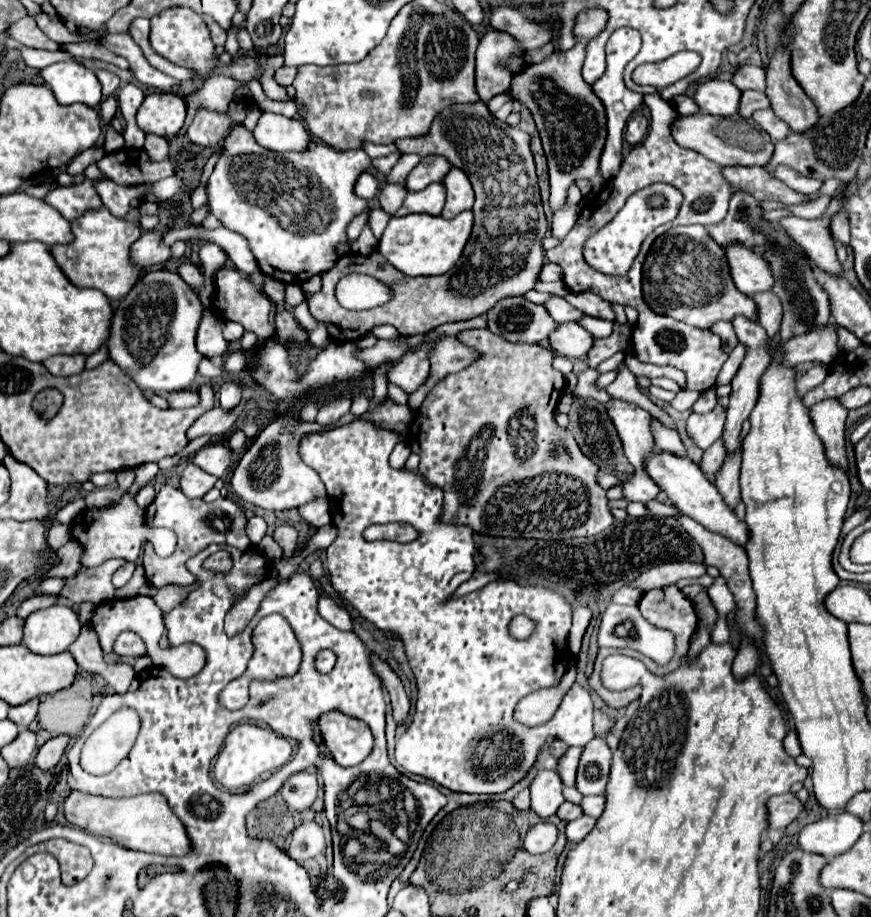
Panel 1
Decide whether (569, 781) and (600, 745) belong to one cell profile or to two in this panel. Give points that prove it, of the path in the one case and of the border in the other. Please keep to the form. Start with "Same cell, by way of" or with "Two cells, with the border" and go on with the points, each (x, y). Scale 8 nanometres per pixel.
Two cells, with the border (575, 787), (577, 779), (577, 768), (579, 767), (579, 762), (581, 759), (582, 748)

